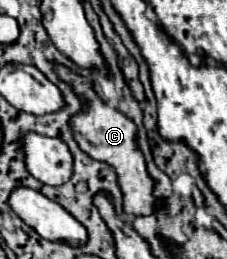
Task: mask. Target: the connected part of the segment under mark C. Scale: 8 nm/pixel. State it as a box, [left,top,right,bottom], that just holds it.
[58,65,156,215]

